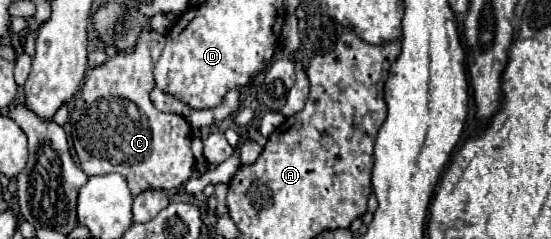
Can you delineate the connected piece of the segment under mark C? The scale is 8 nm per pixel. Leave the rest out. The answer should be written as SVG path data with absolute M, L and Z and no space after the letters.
M142 30L132 52L118 52L102 66L88 70L70 110L72 140L82 172L86 176L118 172L128 182L132 196L144 190L170 192L182 186L194 170L190 124L182 116L158 112L148 98L154 86L152 68L160 58L162 40L164 34Z

